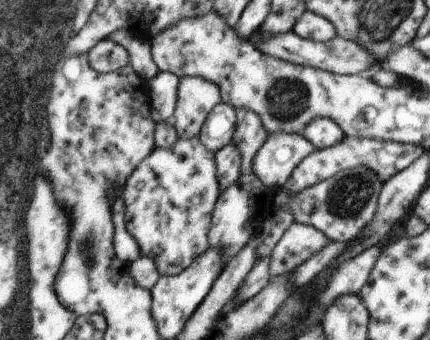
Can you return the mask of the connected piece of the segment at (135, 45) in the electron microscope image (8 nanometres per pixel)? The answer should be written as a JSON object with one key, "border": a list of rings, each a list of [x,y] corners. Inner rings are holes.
{"border":[[[116,30],[112,32],[108,38],[110,42],[116,42],[118,46],[124,46],[128,52],[128,66],[144,80],[152,80],[160,70],[152,60],[152,46],[148,42],[136,40],[134,36],[130,36],[128,30]]]}

